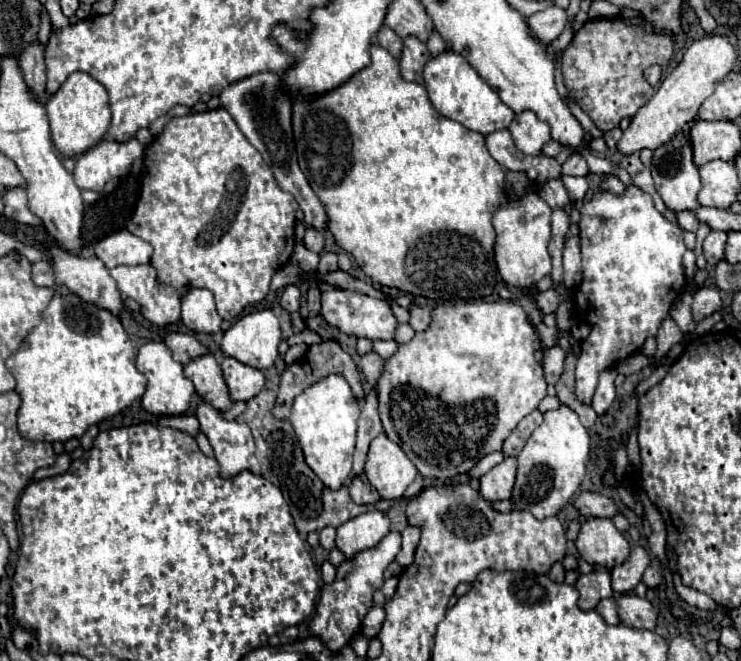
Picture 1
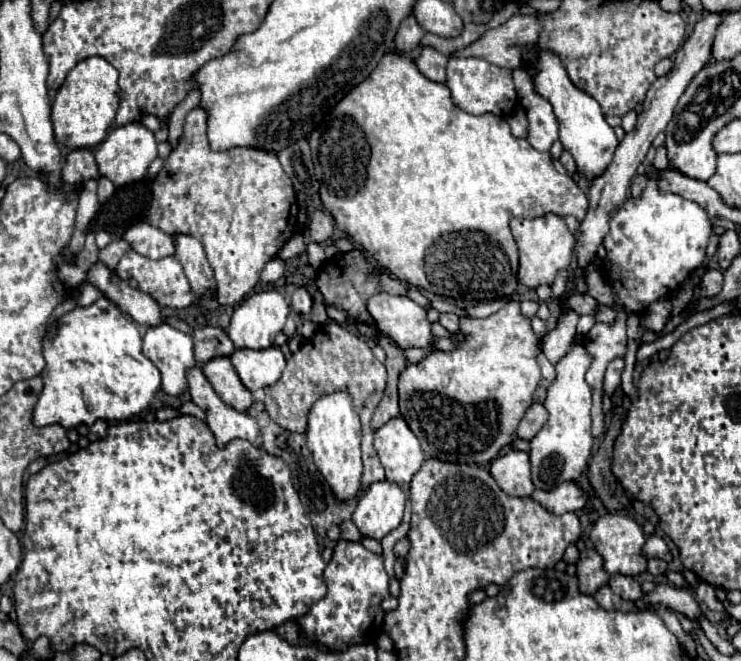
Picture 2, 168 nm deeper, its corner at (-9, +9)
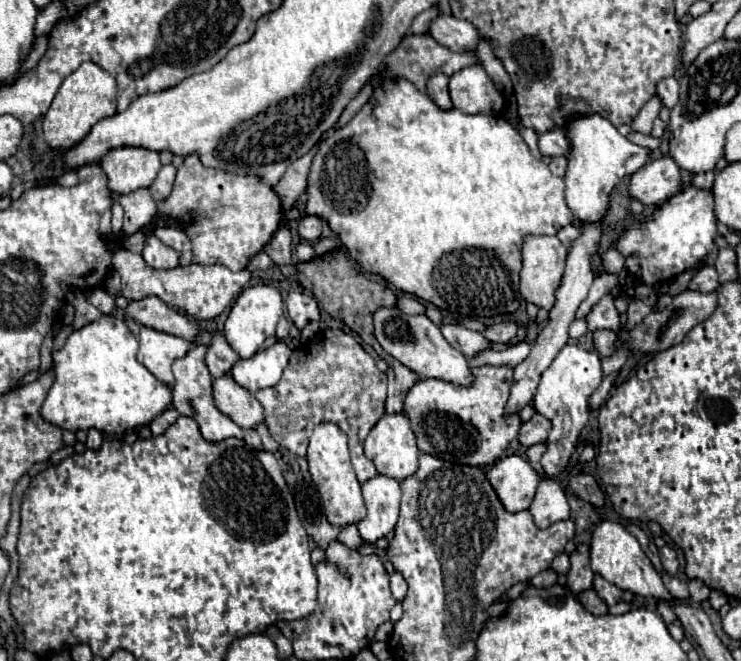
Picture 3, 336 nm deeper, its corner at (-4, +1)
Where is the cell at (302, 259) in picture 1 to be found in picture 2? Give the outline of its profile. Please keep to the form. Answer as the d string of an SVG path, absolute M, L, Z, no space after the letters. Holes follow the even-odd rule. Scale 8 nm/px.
M310 242L306 246L306 256L308 256L308 264L314 266L314 268L318 268L324 262L324 246Z

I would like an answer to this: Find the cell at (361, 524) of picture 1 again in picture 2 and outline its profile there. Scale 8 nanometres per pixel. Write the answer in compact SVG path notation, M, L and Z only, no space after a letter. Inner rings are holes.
M388 480L374 482L368 492L360 498L352 522L362 536L382 540L386 534L396 530L402 522L406 494L400 486Z

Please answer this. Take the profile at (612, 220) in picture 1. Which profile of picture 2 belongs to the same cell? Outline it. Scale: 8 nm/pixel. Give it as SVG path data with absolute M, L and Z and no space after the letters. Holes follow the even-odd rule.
M648 180L642 196L628 198L614 216L610 216L610 232L604 236L606 258L604 266L608 270L612 290L616 294L618 310L612 324L596 322L592 330L582 338L584 348L592 356L592 364L586 372L586 382L592 388L592 432L594 436L604 434L604 372L614 358L624 358L626 354L626 320L632 314L642 314L648 306L660 298L668 298L702 262L706 244L710 238L710 222L706 210L698 204L674 196L672 192L662 194L654 180Z

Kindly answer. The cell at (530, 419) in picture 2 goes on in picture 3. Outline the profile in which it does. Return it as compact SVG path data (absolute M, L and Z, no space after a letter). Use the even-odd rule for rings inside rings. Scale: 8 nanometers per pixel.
M535 412L533 418L521 426L521 430L519 430L519 442L523 446L533 446L533 444L545 442L547 436L549 436L549 430L551 430L551 420L545 418L543 414Z

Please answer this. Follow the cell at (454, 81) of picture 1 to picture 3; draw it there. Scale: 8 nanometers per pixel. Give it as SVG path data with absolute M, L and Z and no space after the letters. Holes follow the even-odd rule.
M481 64L467 66L449 78L449 92L453 108L465 114L505 116L505 100L485 74Z

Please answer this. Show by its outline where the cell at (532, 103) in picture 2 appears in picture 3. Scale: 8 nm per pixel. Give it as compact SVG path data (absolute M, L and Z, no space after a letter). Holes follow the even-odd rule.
M561 128L539 134L539 150L545 156L567 156L569 148L571 148L571 142L569 142L565 130L561 130Z

